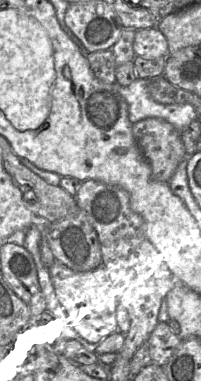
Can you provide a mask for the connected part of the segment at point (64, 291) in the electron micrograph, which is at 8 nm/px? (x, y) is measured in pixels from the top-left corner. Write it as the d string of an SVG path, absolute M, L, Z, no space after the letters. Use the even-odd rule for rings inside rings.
M56 260L50 269L50 275L61 307L71 324L92 344L118 329L116 306L119 298L109 278L106 268L92 274L77 275Z

